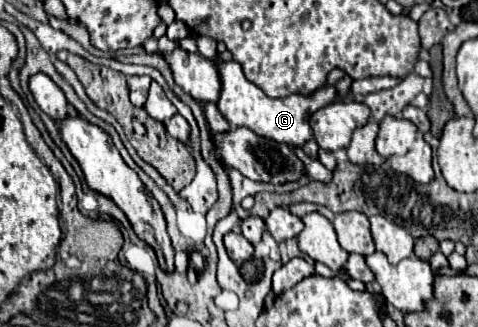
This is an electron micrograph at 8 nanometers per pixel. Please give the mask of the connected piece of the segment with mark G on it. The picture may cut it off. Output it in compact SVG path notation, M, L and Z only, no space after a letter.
M197 37L197 47L199 47L199 53L203 57L211 59L219 67L223 87L221 87L221 97L217 101L217 107L219 107L221 115L229 121L231 127L247 127L247 129L255 131L259 137L273 139L277 143L287 143L289 147L303 147L313 137L313 131L311 131L311 125L309 125L311 115L317 109L325 107L327 103L337 99L337 91L331 85L325 87L325 89L319 89L317 93L313 93L309 97L289 95L289 97L283 97L283 99L269 99L269 97L265 97L265 93L261 93L261 89L257 89L257 85L247 81L241 65L237 65L235 61L221 63L221 61L215 59L217 41L213 41L211 37Z

